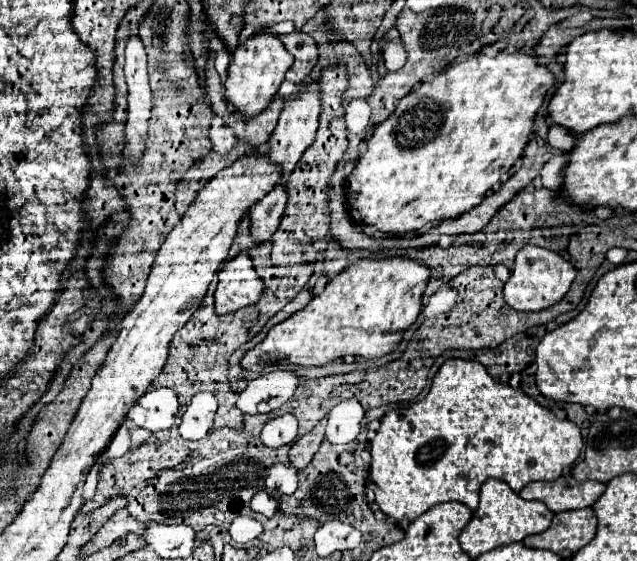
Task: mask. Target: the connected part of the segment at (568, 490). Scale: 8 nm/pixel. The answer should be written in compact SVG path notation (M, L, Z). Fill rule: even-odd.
M571 475L555 481L535 481L521 489L521 497L545 503L553 513L591 507L605 491L599 481L575 481Z

